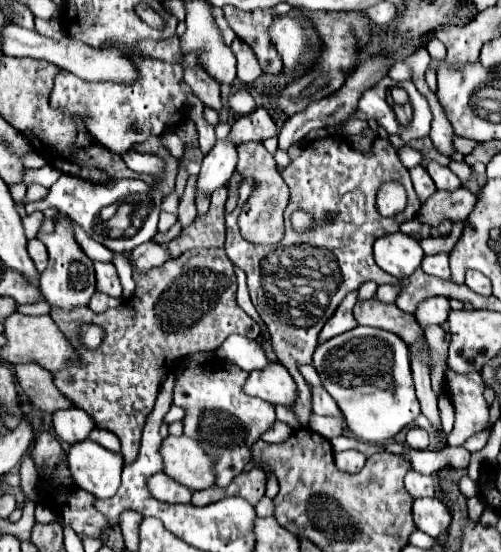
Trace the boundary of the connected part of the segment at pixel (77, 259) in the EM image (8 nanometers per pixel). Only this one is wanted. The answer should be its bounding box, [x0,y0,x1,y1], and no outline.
[36,214,96,312]

